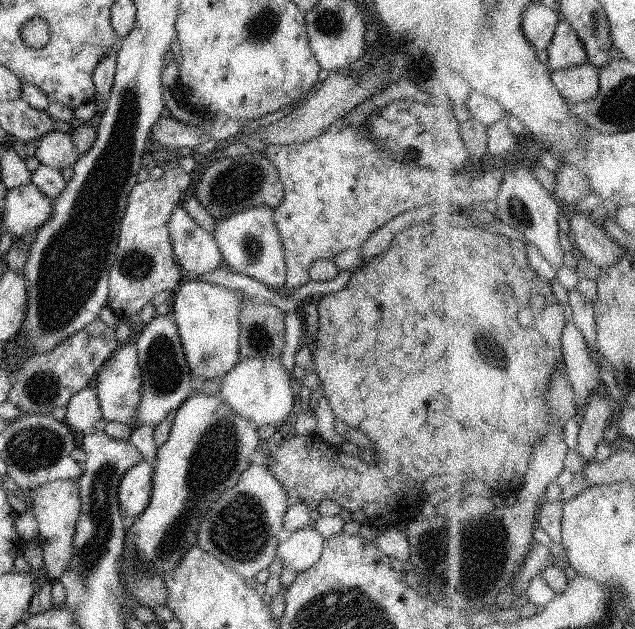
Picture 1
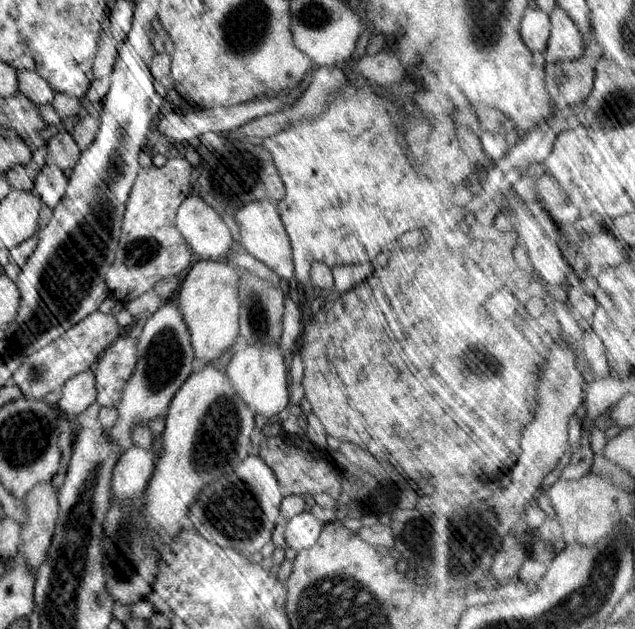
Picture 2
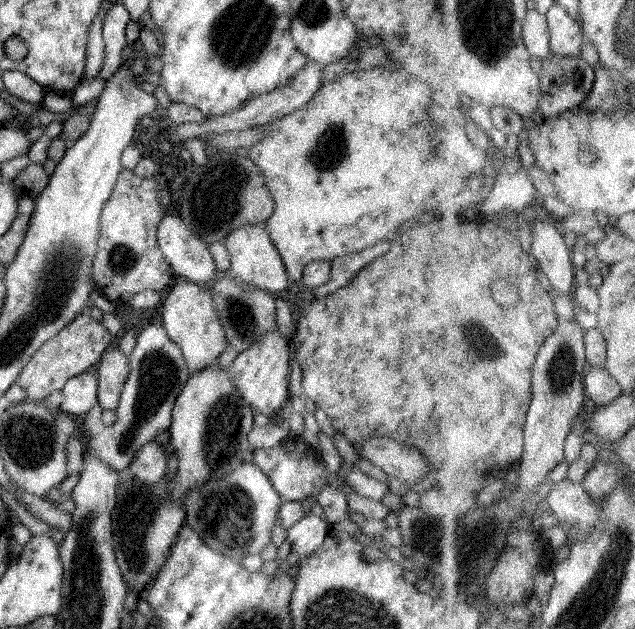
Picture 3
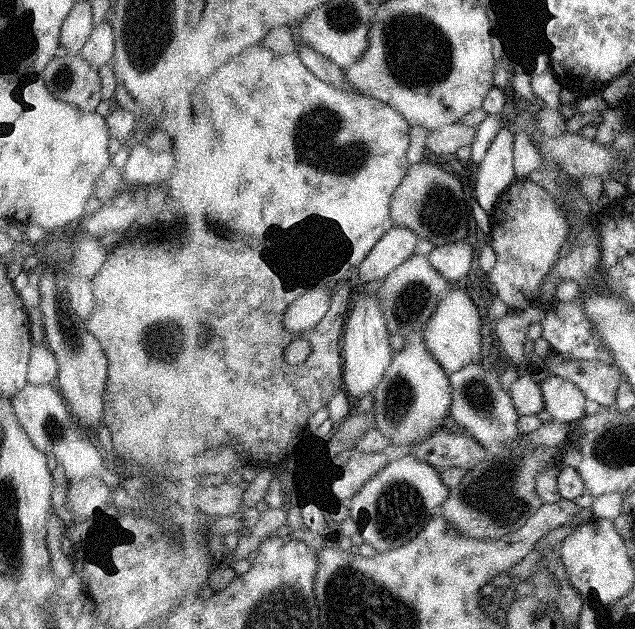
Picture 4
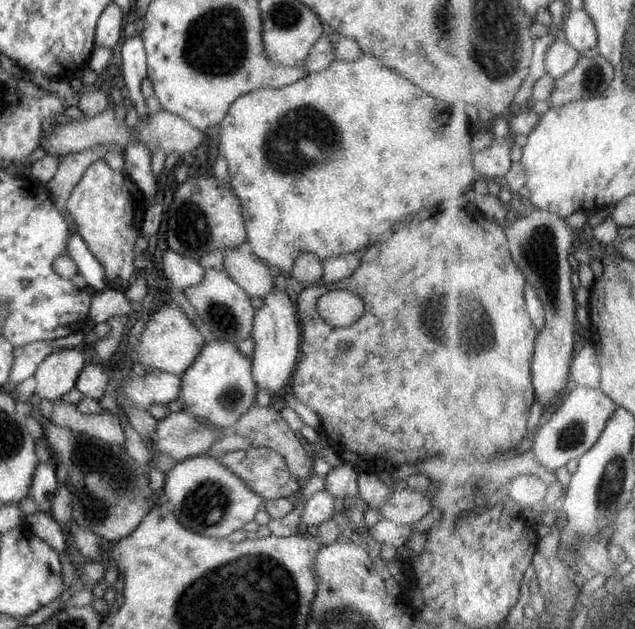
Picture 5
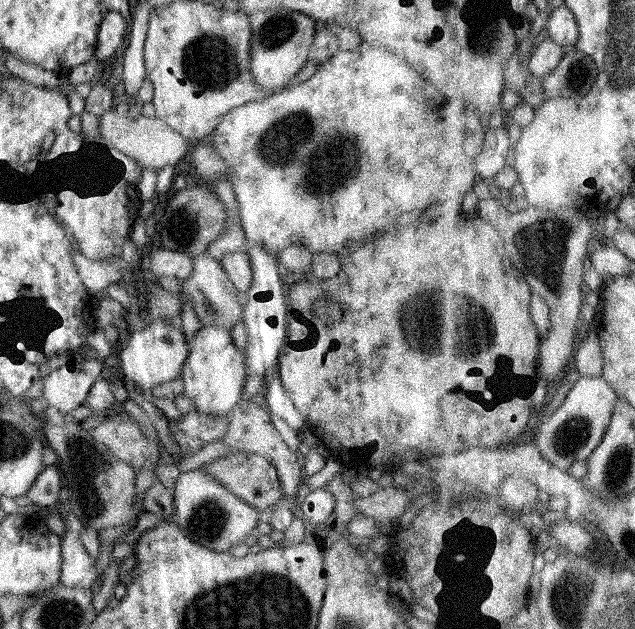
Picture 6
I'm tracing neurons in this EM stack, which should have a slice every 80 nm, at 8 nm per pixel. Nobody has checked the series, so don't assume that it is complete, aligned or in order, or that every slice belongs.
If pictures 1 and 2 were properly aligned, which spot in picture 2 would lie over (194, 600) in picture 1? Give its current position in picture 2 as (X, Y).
(192, 589)

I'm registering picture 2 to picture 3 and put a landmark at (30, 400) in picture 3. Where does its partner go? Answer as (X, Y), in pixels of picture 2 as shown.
(26, 397)

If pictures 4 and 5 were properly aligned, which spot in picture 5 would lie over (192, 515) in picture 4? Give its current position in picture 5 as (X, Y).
(445, 521)

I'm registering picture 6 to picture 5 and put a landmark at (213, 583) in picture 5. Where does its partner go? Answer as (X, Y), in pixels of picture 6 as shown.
(227, 601)

